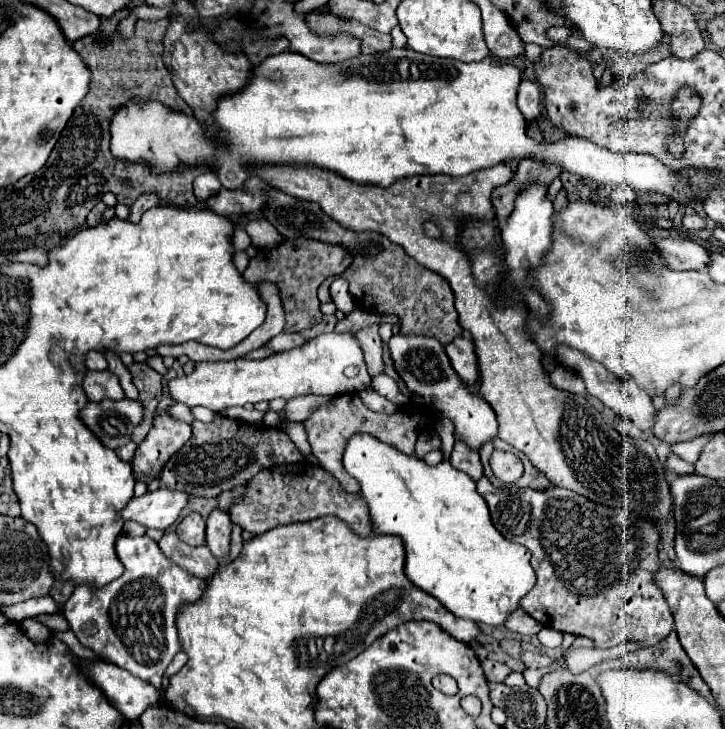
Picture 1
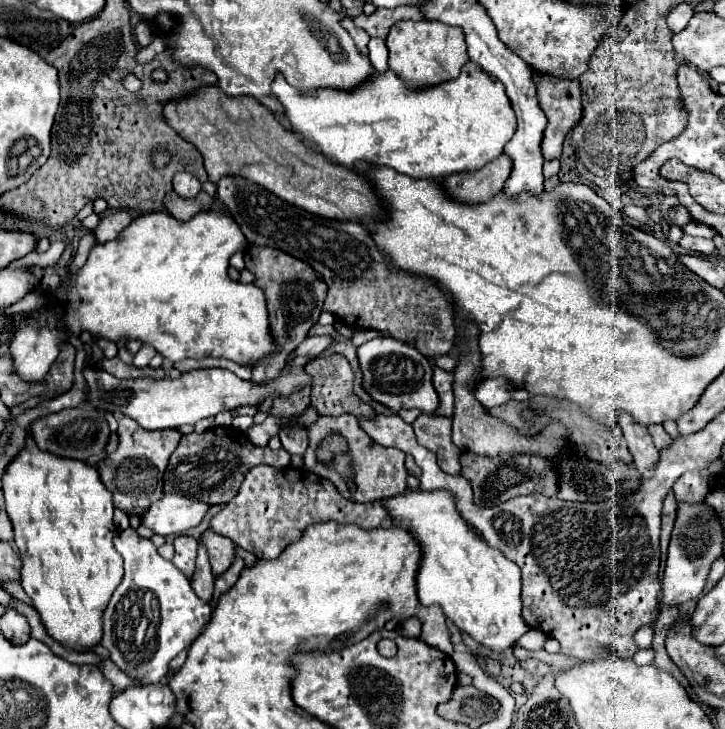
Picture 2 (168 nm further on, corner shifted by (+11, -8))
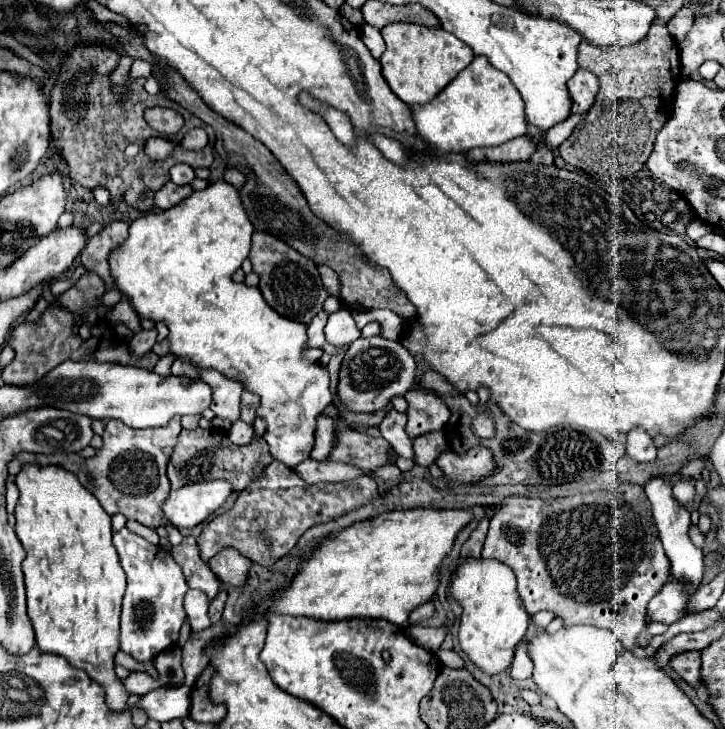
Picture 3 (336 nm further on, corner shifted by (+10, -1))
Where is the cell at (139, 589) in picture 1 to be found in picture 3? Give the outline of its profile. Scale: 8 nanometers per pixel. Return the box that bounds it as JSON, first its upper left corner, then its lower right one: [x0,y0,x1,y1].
[113,528,189,662]

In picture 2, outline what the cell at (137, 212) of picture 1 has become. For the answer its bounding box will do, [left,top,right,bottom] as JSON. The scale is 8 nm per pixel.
[94,211,132,243]

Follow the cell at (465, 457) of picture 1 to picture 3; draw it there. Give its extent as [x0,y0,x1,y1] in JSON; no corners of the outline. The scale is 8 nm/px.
[413,432,447,466]

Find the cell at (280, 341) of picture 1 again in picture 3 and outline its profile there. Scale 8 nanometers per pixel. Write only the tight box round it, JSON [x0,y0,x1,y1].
[325,310,361,346]

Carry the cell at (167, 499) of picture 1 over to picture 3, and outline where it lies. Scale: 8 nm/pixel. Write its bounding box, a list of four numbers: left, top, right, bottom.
[163,480,233,528]

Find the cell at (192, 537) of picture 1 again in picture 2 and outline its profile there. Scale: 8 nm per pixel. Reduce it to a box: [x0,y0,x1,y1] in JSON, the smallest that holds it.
[172,535,198,577]

